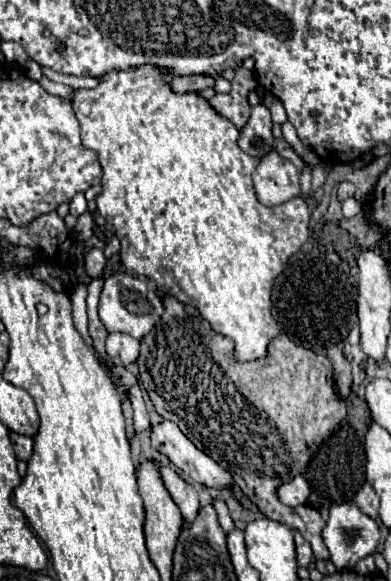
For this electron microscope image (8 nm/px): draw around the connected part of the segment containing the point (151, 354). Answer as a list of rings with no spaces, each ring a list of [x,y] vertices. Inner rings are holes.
[[[164,296],[164,308],[166,312],[162,314],[156,328],[142,338],[140,356],[136,362],[140,368],[140,382],[148,392],[156,412],[164,420],[178,424],[178,428],[194,442],[194,446],[204,448],[212,460],[222,466],[226,464],[236,486],[262,510],[266,518],[298,530],[310,542],[314,558],[328,560],[330,552],[326,552],[326,544],[322,544],[322,528],[326,522],[322,520],[320,512],[310,506],[284,506],[276,498],[274,490],[284,478],[292,478],[304,468],[306,462],[300,462],[298,458],[308,458],[310,444],[320,444],[346,416],[346,402],[334,390],[332,362],[326,356],[318,356],[312,350],[296,346],[288,336],[278,336],[270,342],[268,358],[242,364],[232,356],[232,342],[226,336],[216,334],[192,306]]]

